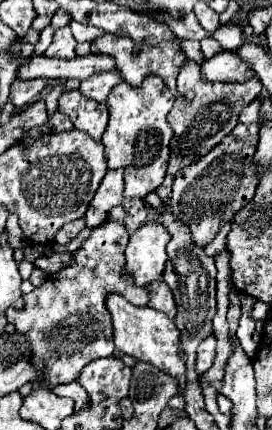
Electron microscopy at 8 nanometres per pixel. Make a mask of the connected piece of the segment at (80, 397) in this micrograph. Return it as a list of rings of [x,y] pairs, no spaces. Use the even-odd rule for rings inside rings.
[[[72,382],[72,384],[62,384],[62,386],[54,386],[52,392],[56,396],[66,396],[66,398],[72,398],[76,402],[76,410],[84,408],[84,404],[88,402],[88,396],[86,396],[86,390],[78,384],[78,382]]]

